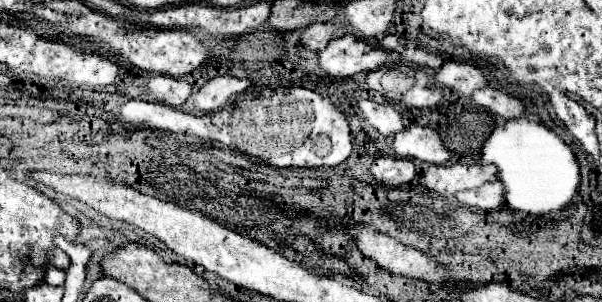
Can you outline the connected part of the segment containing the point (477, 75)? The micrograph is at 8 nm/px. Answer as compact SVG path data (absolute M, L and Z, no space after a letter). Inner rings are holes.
M445 62L443 68L435 74L435 80L441 86L447 86L449 90L463 96L471 96L475 90L489 84L483 72L467 62Z

